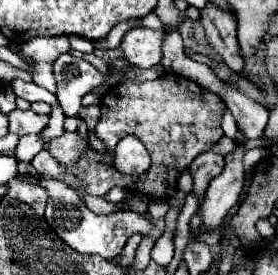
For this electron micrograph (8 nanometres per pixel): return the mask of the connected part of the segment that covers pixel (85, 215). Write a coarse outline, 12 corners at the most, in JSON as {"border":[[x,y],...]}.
{"border":[[17,165],[49,193],[45,219],[75,251],[115,259],[151,223],[133,211],[97,215],[63,181]]}

